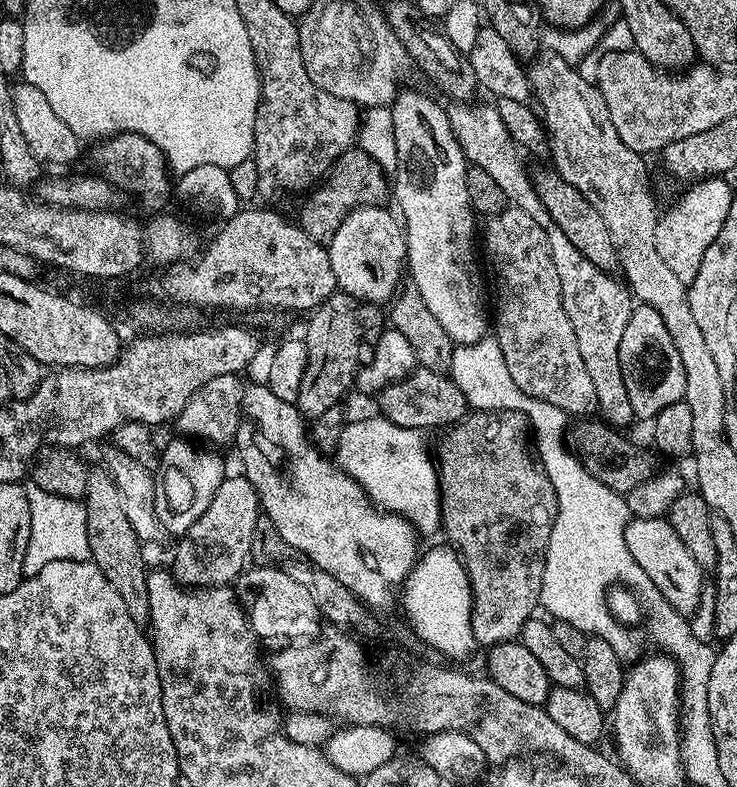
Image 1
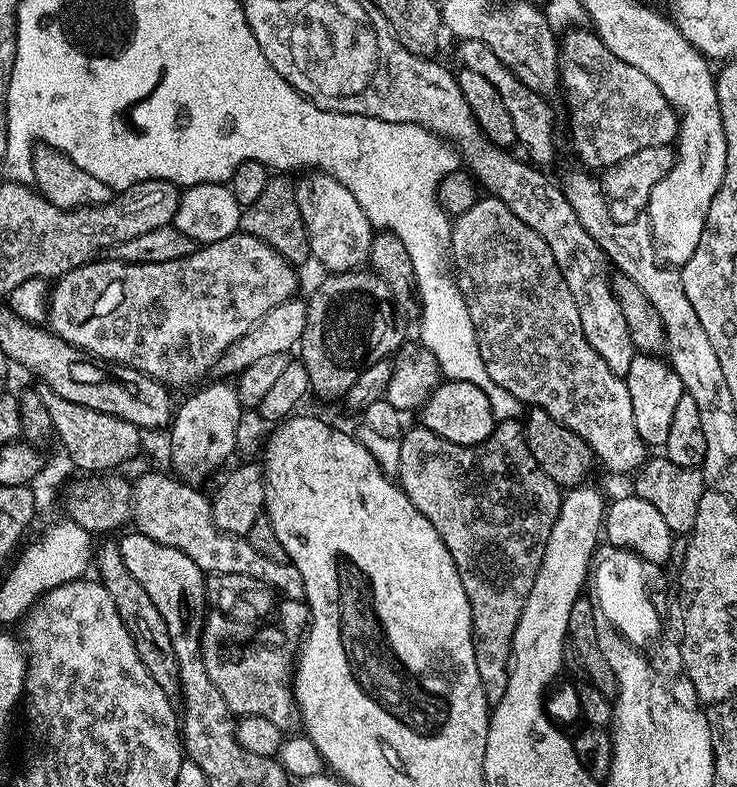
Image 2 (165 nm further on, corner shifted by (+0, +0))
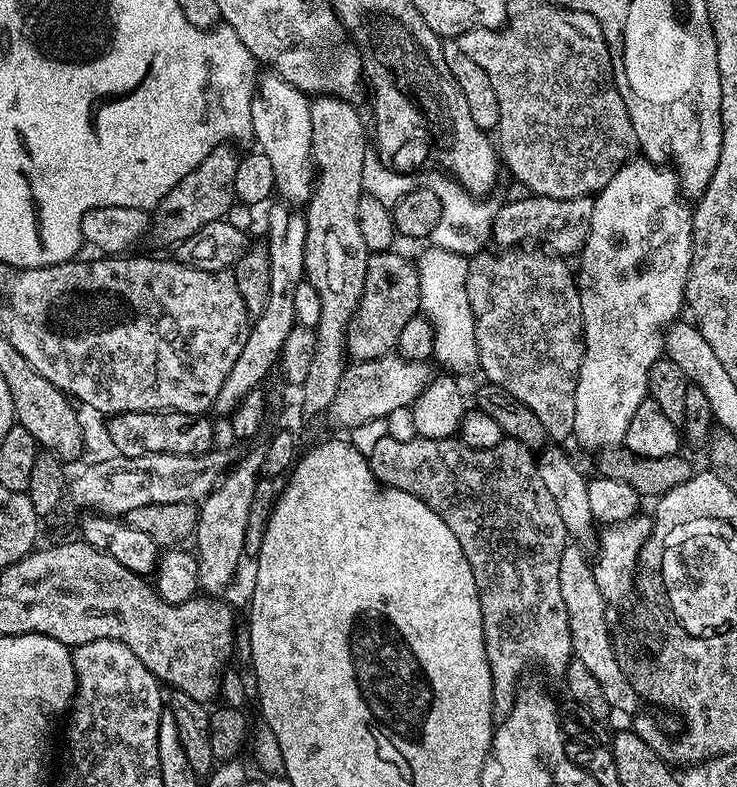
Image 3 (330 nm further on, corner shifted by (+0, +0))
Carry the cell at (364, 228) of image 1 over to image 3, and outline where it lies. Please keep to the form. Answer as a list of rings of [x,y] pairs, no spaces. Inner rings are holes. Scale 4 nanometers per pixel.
[[[269,75],[269,80],[261,79],[258,95],[252,102],[252,134],[254,144],[259,151],[270,158],[274,166],[276,192],[289,205],[307,205],[312,199],[314,189],[314,161],[312,159],[312,123],[309,97],[290,86],[279,76]]]

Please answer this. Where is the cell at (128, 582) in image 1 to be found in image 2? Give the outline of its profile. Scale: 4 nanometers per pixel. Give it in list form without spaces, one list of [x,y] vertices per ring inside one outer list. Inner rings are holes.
[[[112,538],[94,552],[94,572],[100,583],[106,586],[110,598],[114,598],[114,606],[118,606],[118,614],[130,630],[130,638],[134,638],[134,650],[138,650],[138,658],[142,658],[142,666],[150,673],[150,678],[162,686],[162,690],[170,698],[180,695],[180,679],[178,678],[178,658],[174,658],[174,642],[170,642],[170,630],[166,630],[166,618],[158,614],[158,606],[150,602],[150,594],[142,590],[142,582],[126,570],[126,562],[122,562],[119,543]]]

